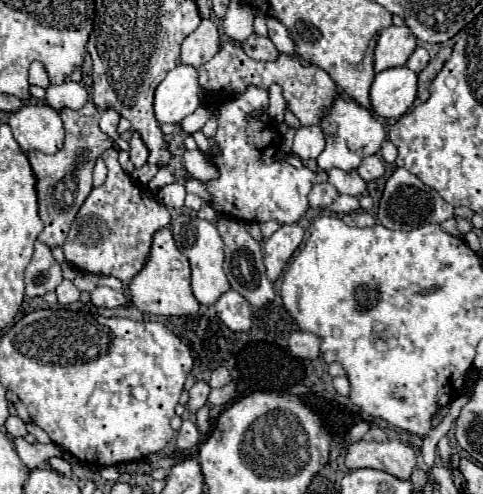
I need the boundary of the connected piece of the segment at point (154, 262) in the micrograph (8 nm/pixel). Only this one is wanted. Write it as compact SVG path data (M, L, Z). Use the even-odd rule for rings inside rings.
M162 228L154 234L152 246L142 270L130 280L130 296L134 306L140 312L154 314L154 316L192 316L198 312L200 304L192 294L190 288L190 262L188 258L176 248L172 232Z

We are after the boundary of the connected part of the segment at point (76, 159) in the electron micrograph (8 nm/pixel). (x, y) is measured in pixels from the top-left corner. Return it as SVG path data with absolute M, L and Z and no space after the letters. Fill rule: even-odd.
M88 102L80 110L60 110L64 128L66 128L66 140L64 146L56 154L44 154L44 152L28 152L28 160L34 168L36 174L36 190L38 190L38 200L40 200L40 218L44 222L44 230L38 236L40 242L46 246L62 246L66 240L66 234L70 230L70 224L86 200L86 196L92 190L92 170L94 162L106 148L112 146L112 140L100 130L98 120L100 120L100 110Z

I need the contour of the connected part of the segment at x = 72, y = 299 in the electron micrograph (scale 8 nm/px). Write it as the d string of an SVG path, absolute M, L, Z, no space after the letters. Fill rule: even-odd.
M62 280L62 284L56 288L56 294L62 306L74 304L80 300L80 290L70 280Z

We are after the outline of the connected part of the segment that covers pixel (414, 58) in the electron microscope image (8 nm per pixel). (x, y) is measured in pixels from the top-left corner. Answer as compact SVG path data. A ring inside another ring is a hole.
M418 46L416 50L414 50L414 54L410 56L410 60L408 60L408 68L410 70L414 70L414 72L420 72L426 64L428 64L428 60L430 60L430 56L428 56L428 50L426 48L422 48L422 46Z

